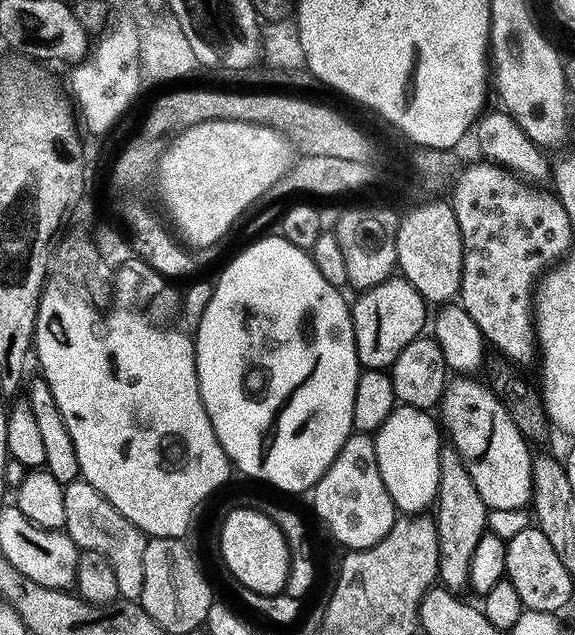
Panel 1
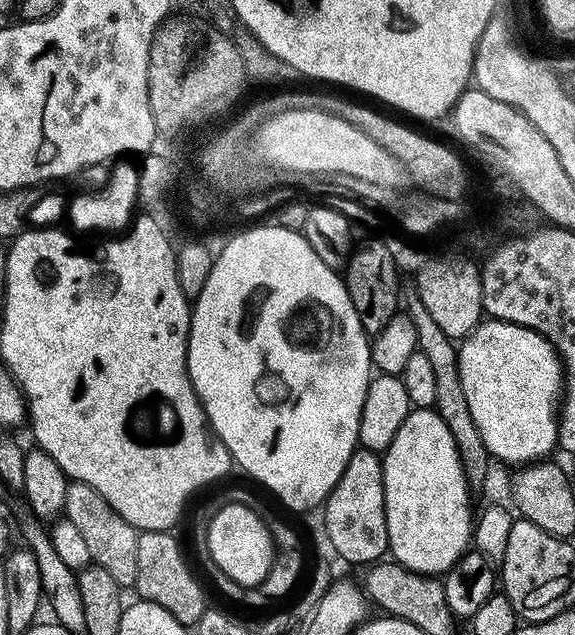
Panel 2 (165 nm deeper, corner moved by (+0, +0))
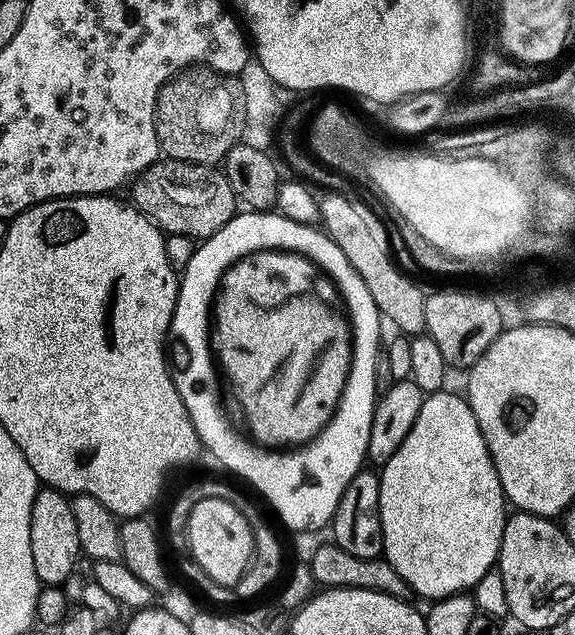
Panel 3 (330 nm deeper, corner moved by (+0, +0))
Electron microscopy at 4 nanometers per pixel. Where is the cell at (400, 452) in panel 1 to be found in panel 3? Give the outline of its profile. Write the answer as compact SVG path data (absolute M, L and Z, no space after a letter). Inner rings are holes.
M441 390L428 395L425 395L422 402L422 410L418 410L418 419L415 420L414 426L410 426L410 434L406 434L406 442L402 442L402 446L398 446L398 454L394 454L394 458L390 458L384 465L382 471L379 473L380 477L380 517L382 518L382 536L384 537L384 550L382 553L383 559L390 562L390 566L394 566L394 570L398 570L398 574L402 574L402 578L407 582L409 589L413 593L417 592L420 596L425 596L428 602L435 602L441 600L444 596L455 596L457 594L467 593L469 590L475 588L476 583L487 573L493 571L494 565L497 563L500 554L500 543L502 542L502 534L504 533L504 521L506 519L506 501L504 499L504 491L502 490L502 482L498 478L498 474L494 470L494 462L490 458L490 450L486 446L486 442L482 438L482 430L478 426L478 422L474 418L474 414L470 410L467 399L463 395L455 396L449 390Z

